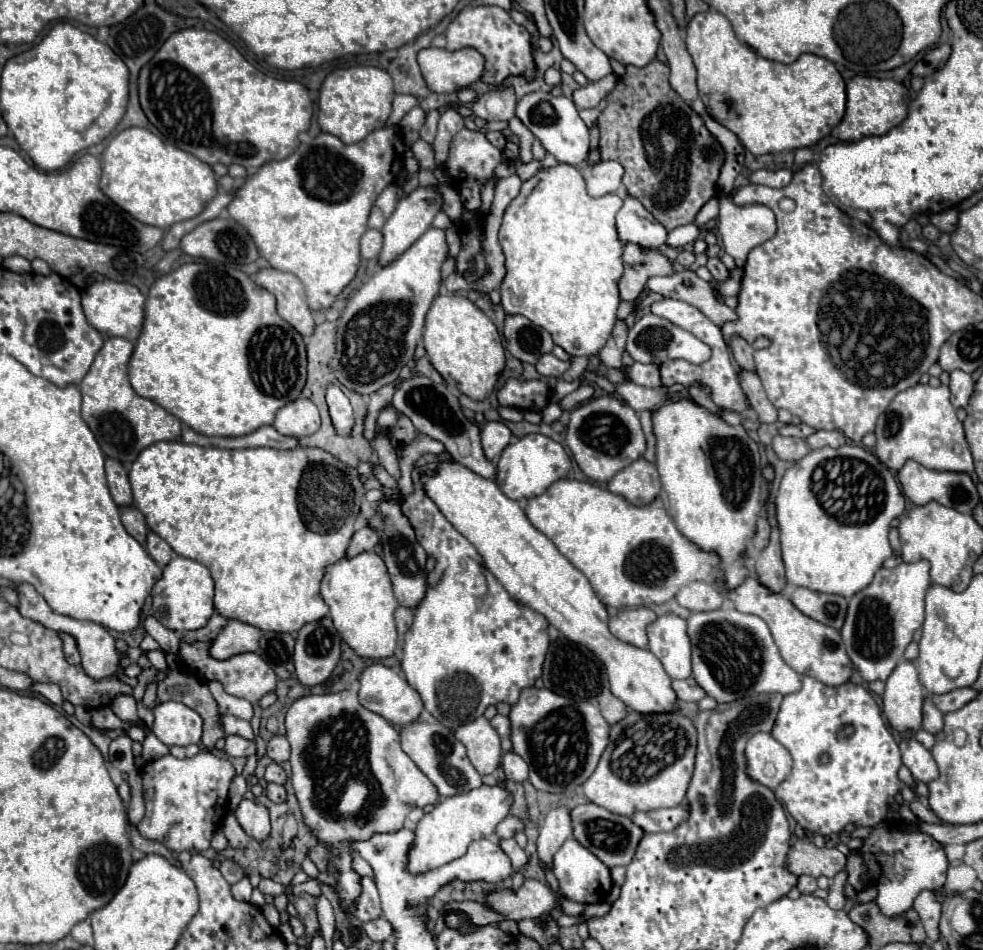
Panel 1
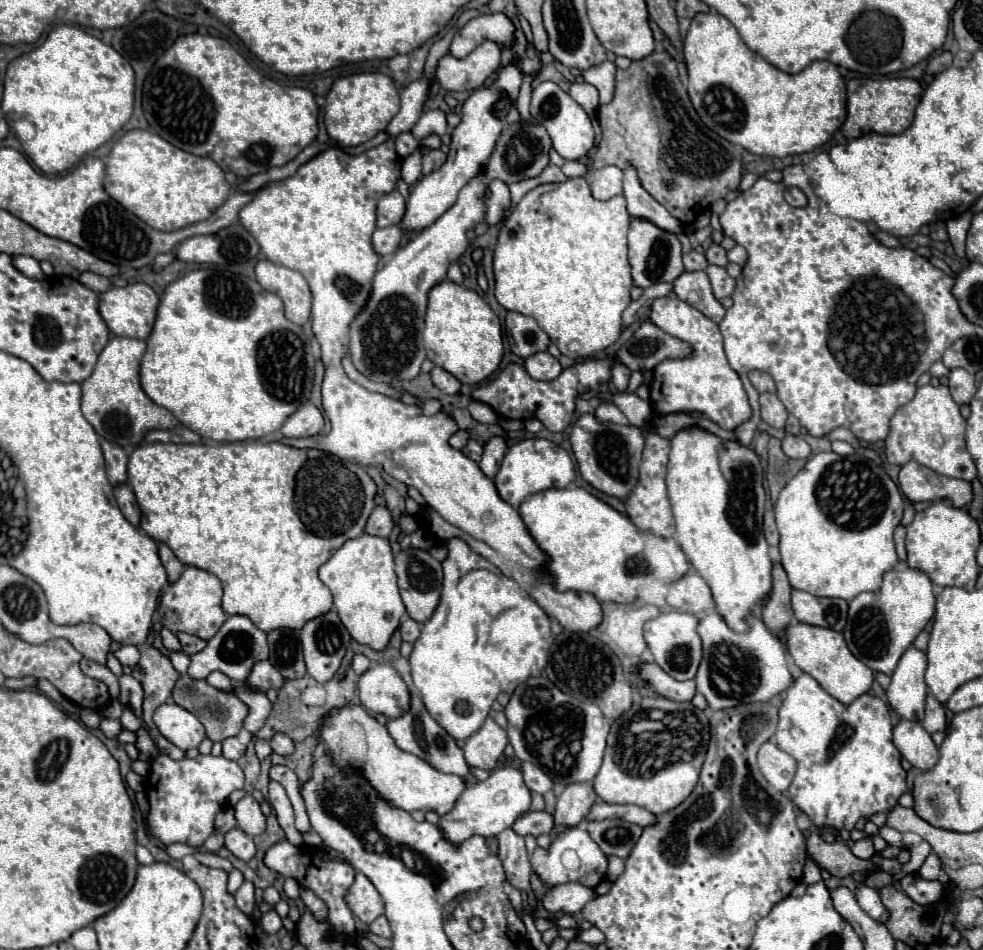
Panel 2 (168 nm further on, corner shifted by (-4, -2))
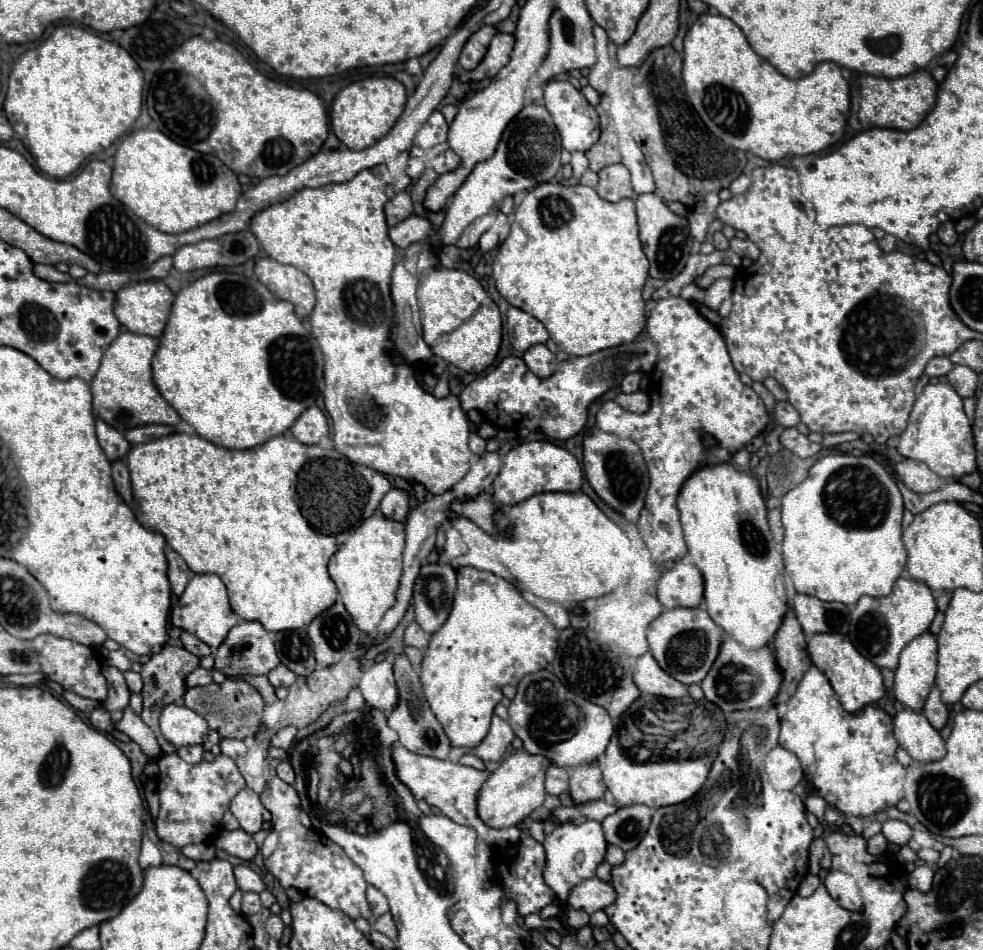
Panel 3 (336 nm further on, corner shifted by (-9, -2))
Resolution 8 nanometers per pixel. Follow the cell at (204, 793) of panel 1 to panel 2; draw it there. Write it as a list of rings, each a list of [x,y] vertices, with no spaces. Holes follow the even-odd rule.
[[[160,755],[152,761],[144,787],[150,801],[150,833],[166,845],[184,843],[190,847],[202,847],[208,835],[214,831],[214,817],[226,803],[228,795],[234,789],[244,787],[244,773],[236,761],[222,755],[198,755],[196,759],[182,761]]]

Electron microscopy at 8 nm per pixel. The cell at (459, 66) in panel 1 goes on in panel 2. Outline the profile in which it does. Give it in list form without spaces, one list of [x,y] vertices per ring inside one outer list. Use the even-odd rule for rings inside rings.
[[[484,41],[466,59],[444,55],[436,67],[436,79],[446,91],[474,91],[500,67],[500,47]]]

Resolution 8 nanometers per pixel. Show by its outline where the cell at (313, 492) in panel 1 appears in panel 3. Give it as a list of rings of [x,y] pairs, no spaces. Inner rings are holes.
[[[173,433],[149,443],[141,443],[131,447],[127,455],[127,465],[131,473],[131,485],[135,493],[135,505],[133,511],[137,515],[137,521],[149,529],[157,531],[165,537],[167,545],[175,549],[189,565],[191,571],[195,573],[215,573],[221,577],[229,591],[229,603],[231,609],[241,617],[241,619],[253,619],[259,621],[267,631],[287,631],[287,629],[299,629],[309,625],[319,613],[327,611],[335,601],[337,601],[337,587],[331,581],[327,573],[327,563],[331,555],[351,537],[351,533],[371,515],[375,515],[381,499],[385,493],[391,489],[389,481],[375,469],[351,463],[347,457],[343,457],[337,451],[327,451],[319,445],[303,445],[293,437],[273,437],[265,441],[263,445],[251,447],[251,449],[225,449],[219,447],[199,435],[187,435],[187,433]]]

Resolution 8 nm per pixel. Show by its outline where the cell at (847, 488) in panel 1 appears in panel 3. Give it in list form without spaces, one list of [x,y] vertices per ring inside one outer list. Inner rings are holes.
[[[825,455],[815,461],[803,483],[793,487],[781,505],[783,513],[783,563],[785,573],[793,579],[795,591],[819,597],[821,601],[857,603],[861,595],[883,597],[891,593],[893,583],[901,575],[907,551],[901,539],[903,497],[881,463],[869,455]]]

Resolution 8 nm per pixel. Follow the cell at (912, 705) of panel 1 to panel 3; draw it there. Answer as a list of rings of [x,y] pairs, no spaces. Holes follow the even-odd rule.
[[[929,631],[915,637],[899,657],[895,669],[895,697],[913,711],[923,711],[925,699],[935,683],[937,669],[937,639]]]

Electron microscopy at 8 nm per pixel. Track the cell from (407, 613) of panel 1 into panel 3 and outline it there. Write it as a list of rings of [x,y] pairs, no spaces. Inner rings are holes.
[[[411,623],[405,629],[405,645],[413,645],[417,649],[425,649],[427,643],[429,643],[429,635],[417,623]]]

